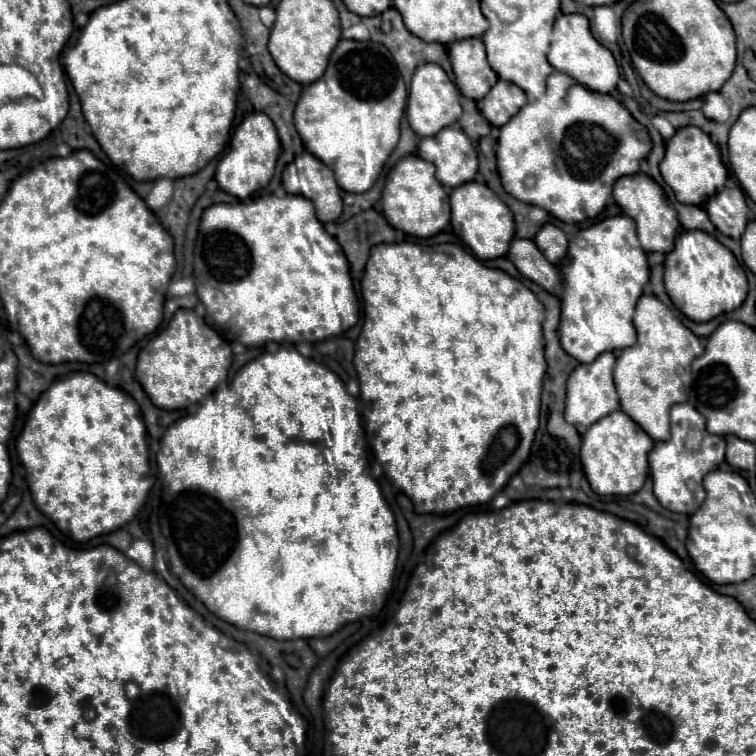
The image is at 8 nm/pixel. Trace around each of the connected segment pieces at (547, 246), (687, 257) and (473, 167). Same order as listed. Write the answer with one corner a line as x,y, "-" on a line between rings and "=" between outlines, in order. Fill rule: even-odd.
546,223
540,227
540,231
534,237
534,243
540,247
544,257
554,265
566,255
566,249
568,249
568,239
564,231
552,223
=
682,231
664,261
664,285
676,309
692,321
710,321
738,309
748,293
744,269
728,247
704,231
=
446,127
418,145
418,155
436,165
436,177
446,187
472,181
478,171
478,155
468,135
458,127

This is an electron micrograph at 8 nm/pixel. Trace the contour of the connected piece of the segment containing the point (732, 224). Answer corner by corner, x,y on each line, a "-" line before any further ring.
726,187
706,205
706,213
716,229
732,239
740,239
748,221
746,195
740,187

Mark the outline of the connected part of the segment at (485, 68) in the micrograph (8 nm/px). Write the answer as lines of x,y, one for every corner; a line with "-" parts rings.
472,37
454,41
448,45
448,55
456,75
456,85
464,97
480,101
498,81
498,75
486,61
482,39

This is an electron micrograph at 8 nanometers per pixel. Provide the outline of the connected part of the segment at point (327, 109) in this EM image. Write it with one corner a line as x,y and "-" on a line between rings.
342,39
330,55
326,73
302,91
294,109
294,125
306,149
332,167
340,189
364,193
374,185
398,143
406,97
404,79
382,43

